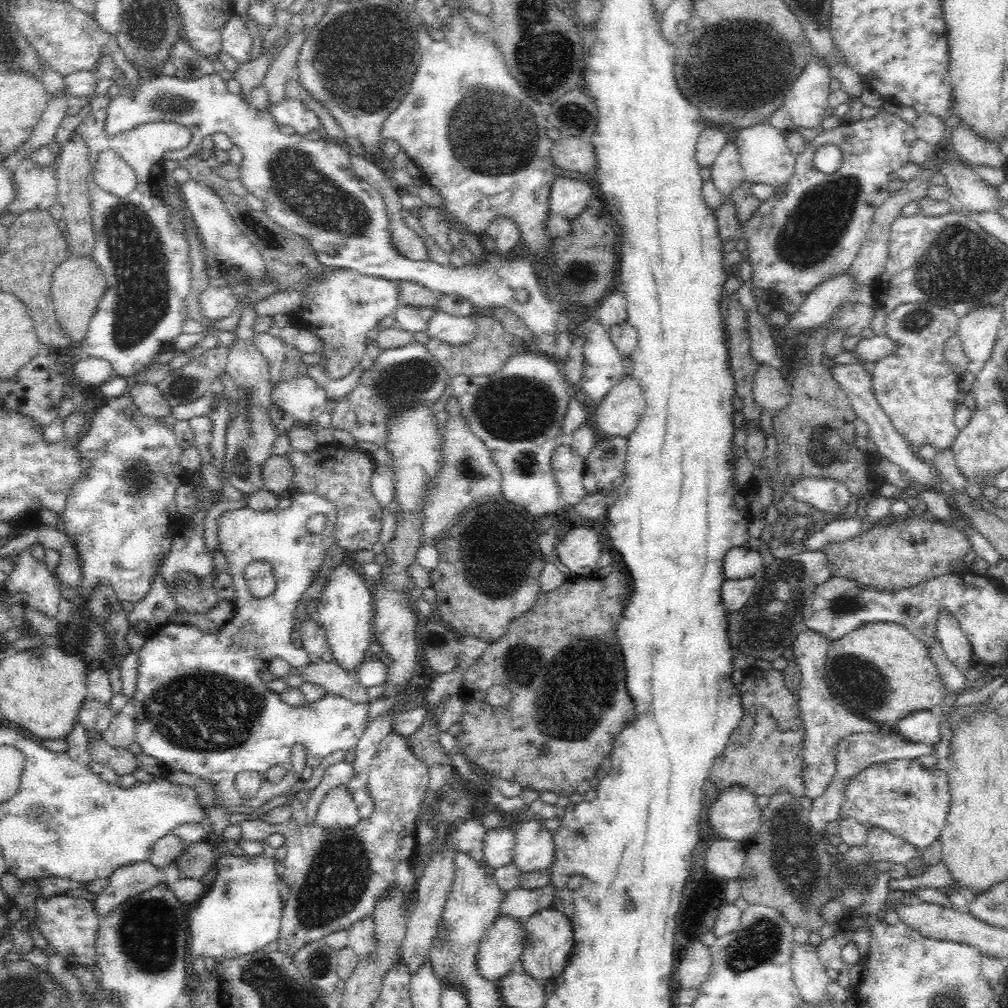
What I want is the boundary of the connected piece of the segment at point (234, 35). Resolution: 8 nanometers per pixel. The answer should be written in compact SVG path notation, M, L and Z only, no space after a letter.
M233 12L221 33L221 50L228 52L238 64L246 64L250 60L252 42L245 20Z

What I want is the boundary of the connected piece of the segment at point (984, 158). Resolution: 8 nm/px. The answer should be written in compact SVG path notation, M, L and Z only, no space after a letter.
M963 122L952 128L949 139L955 151L967 160L967 166L992 166L992 168L1006 166L1000 145L991 138L976 134Z

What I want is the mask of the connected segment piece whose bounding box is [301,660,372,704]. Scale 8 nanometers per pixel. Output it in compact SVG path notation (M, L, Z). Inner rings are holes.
M334 660L310 663L303 667L301 677L305 682L321 686L328 695L336 695L351 700L356 704L369 703L368 689L360 684L356 673L346 670Z

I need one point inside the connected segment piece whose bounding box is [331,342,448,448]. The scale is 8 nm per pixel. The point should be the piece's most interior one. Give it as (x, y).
(398, 378)

